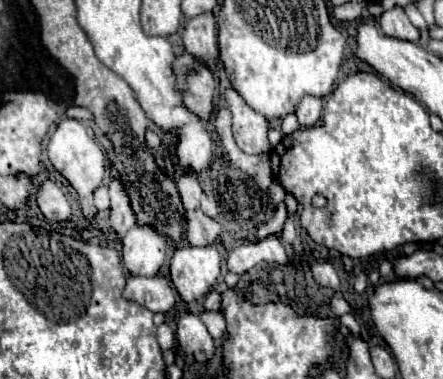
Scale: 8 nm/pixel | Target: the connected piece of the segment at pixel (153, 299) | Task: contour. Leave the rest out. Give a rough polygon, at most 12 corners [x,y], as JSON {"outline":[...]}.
{"outline":[[130,276],[124,298],[166,314],[176,294],[164,276]]}

